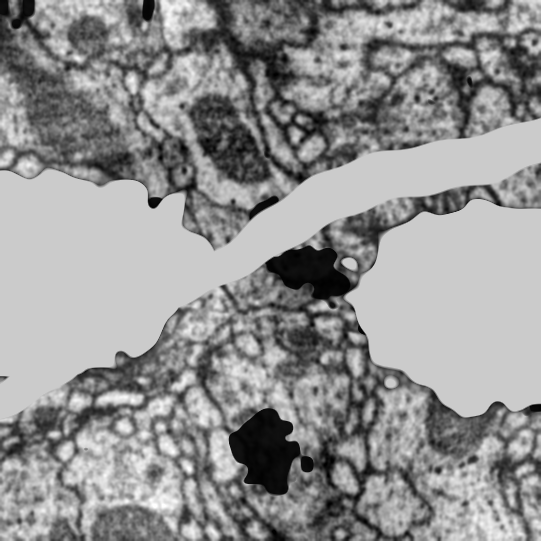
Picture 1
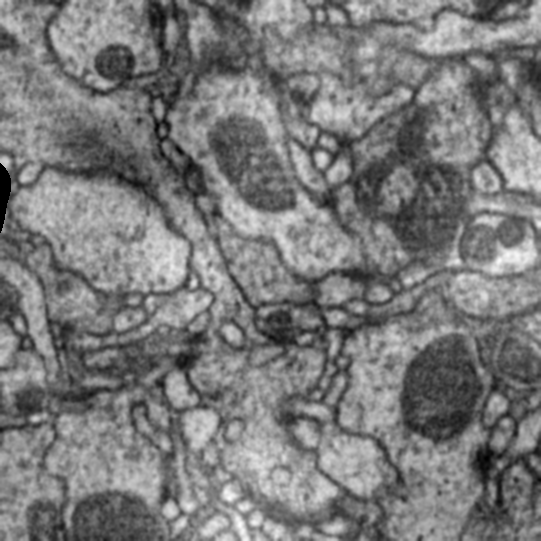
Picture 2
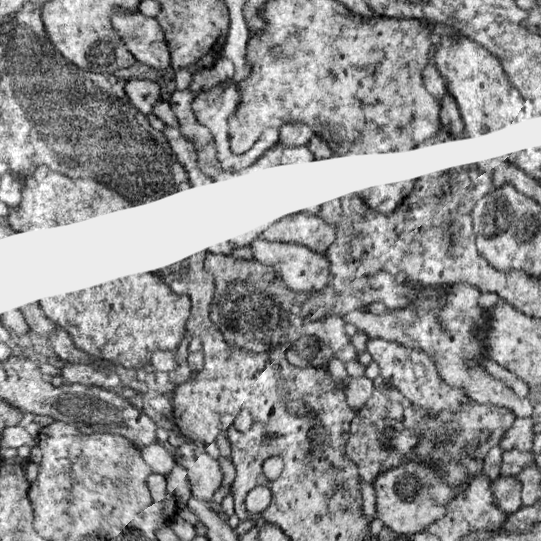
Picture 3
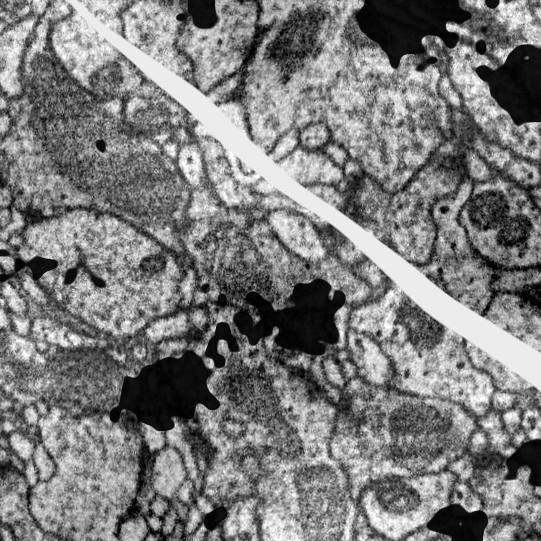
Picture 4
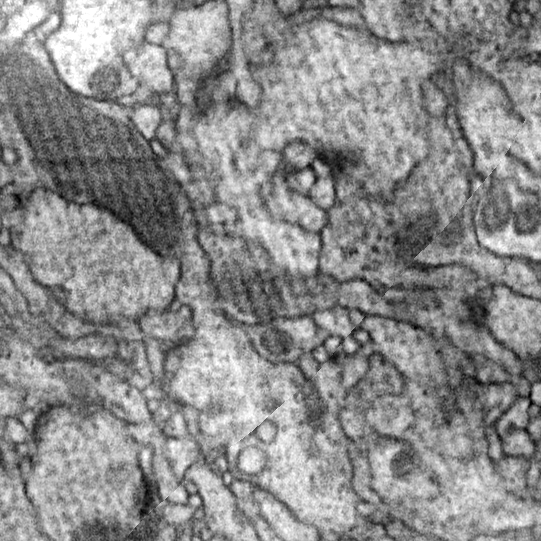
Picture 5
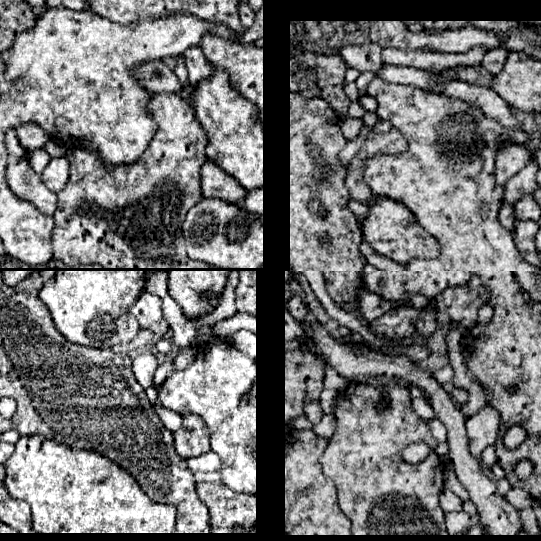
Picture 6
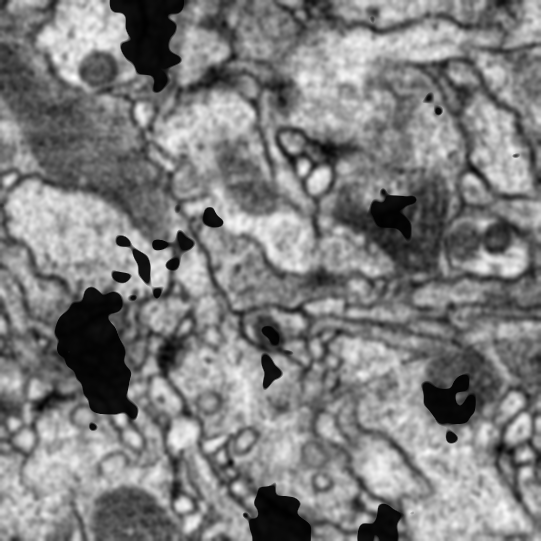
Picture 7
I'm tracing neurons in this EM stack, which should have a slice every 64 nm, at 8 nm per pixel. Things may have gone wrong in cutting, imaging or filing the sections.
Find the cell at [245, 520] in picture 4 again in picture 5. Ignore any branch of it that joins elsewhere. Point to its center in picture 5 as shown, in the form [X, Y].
[274, 512]

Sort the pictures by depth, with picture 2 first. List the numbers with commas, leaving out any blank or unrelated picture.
2, 1, 7, 6, 5, 3, 4

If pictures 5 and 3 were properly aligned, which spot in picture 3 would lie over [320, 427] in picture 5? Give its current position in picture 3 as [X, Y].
[324, 455]

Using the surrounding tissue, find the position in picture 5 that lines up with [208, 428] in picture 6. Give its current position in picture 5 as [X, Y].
[211, 180]

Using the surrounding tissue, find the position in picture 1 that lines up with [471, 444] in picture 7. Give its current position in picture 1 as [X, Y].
[473, 461]

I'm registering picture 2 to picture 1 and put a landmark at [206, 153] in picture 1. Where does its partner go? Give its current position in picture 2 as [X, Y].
[233, 182]

